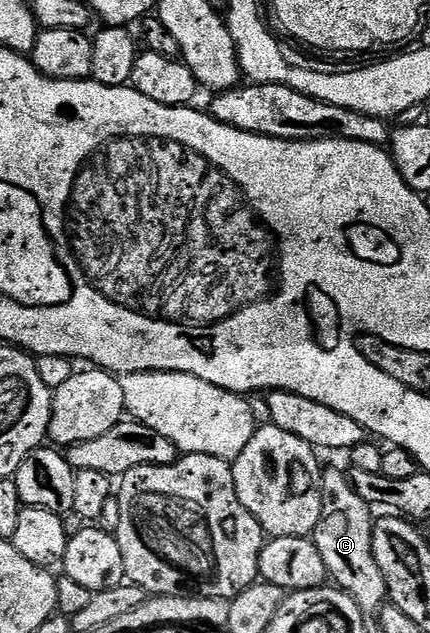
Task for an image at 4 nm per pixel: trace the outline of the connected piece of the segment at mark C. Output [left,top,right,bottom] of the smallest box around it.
[313,476,388,616]

